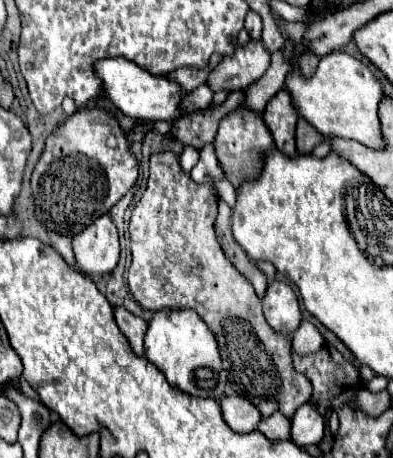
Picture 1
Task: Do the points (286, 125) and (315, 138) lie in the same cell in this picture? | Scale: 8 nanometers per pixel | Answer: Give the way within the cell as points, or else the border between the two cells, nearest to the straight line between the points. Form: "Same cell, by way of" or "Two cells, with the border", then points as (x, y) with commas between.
Two cells, with the border (297, 155), (297, 150), (295, 147), (295, 135), (297, 130), (297, 121), (300, 118)

